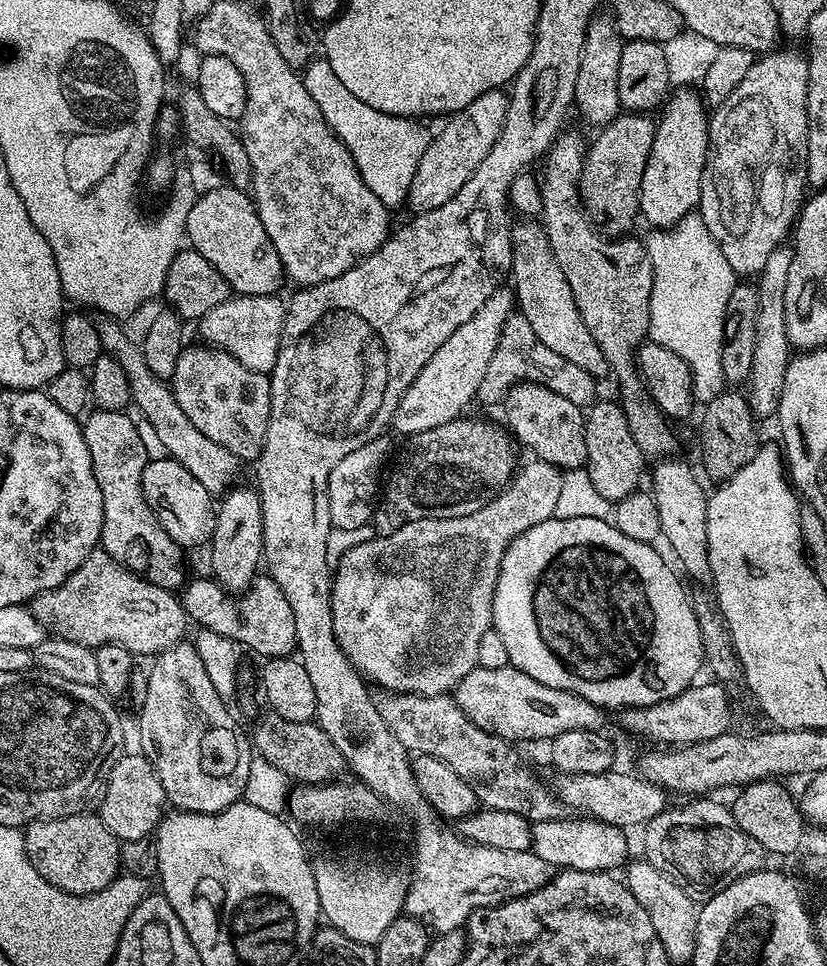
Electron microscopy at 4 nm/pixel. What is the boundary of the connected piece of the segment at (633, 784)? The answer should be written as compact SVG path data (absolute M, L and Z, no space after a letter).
M603 772L602 774L560 774L555 778L554 791L569 809L578 808L579 813L593 820L601 820L610 826L625 830L643 825L669 807L669 793L654 782L644 779L643 775L631 776L628 772Z

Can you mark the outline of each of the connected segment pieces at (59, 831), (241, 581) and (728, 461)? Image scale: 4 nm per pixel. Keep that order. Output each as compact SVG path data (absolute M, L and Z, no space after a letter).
M79 812L73 816L63 816L53 820L34 820L23 829L23 833L26 858L30 858L30 866L34 866L34 870L38 870L38 874L42 874L46 882L58 886L58 890L75 896L89 896L110 886L117 876L121 875L121 841L117 840L114 834L110 834L110 830L106 830L99 815Z
M252 486L240 487L233 487L219 497L216 525L210 541L211 579L222 585L229 594L239 594L252 585L261 571L264 555L264 511L260 505L260 493Z
M725 390L718 393L713 400L703 405L704 417L700 420L700 456L704 459L704 468L715 482L729 480L750 458L754 458L762 439L756 433L758 417L748 405L747 395L740 390Z

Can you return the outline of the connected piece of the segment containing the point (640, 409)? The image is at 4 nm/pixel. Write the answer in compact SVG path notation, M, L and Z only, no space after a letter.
M571 130L565 131L556 139L552 149L543 157L544 176L539 177L539 189L543 200L542 223L550 238L550 246L554 250L554 258L558 258L558 266L562 266L562 274L566 274L566 282L570 282L570 290L574 294L574 302L582 314L582 322L586 322L586 330L594 334L594 342L602 350L608 363L608 371L620 383L622 407L626 414L626 422L630 422L630 432L634 434L634 442L643 450L645 457L668 458L676 448L676 436L672 433L669 417L661 412L644 387L638 371L638 349L645 343L650 322L650 294L652 293L652 263L648 257L648 249L643 243L632 238L609 238L593 221L582 207L580 199L580 172L584 169L586 153L585 141L580 141Z

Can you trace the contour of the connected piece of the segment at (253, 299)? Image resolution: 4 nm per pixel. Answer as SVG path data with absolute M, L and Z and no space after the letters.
M229 295L222 306L214 306L210 314L198 321L200 336L205 345L215 346L221 352L229 352L242 366L252 372L271 373L278 358L282 326L284 325L285 301L279 295L274 296L241 296Z

